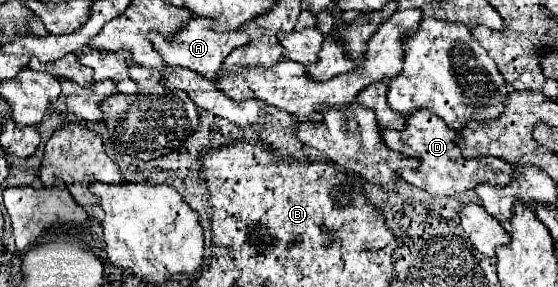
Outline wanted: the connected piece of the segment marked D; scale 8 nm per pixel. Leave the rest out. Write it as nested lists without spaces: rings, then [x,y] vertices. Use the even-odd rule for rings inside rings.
[[[420,108],[414,114],[406,116],[404,130],[385,129],[380,134],[386,146],[420,160],[418,168],[400,168],[398,176],[404,178],[408,184],[418,186],[418,188],[422,188],[434,196],[438,196],[438,194],[448,194],[448,196],[460,194],[460,192],[476,188],[476,184],[482,184],[482,182],[488,182],[492,186],[504,186],[512,180],[510,164],[506,164],[498,158],[480,156],[480,158],[468,158],[466,160],[460,152],[458,136],[454,134],[454,130],[448,128],[444,124],[444,120],[440,120],[440,116],[436,116],[428,108]]]

